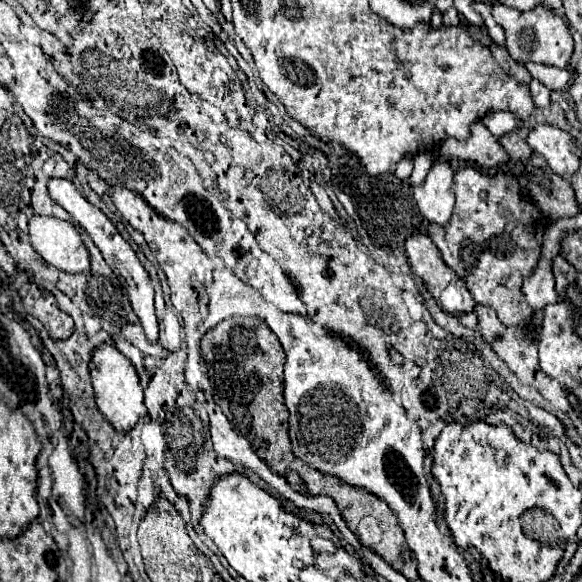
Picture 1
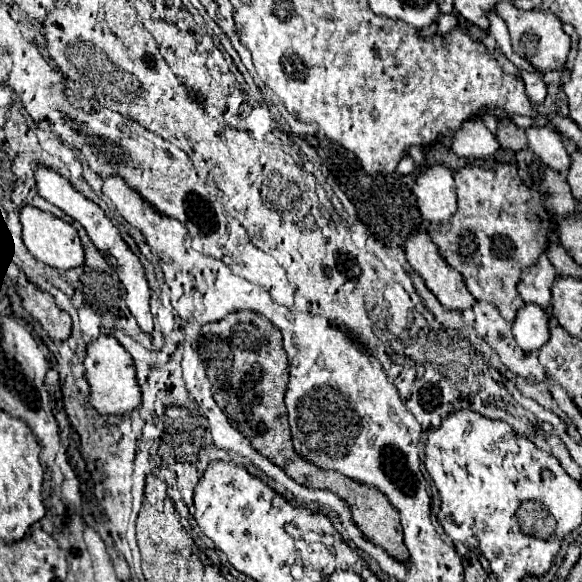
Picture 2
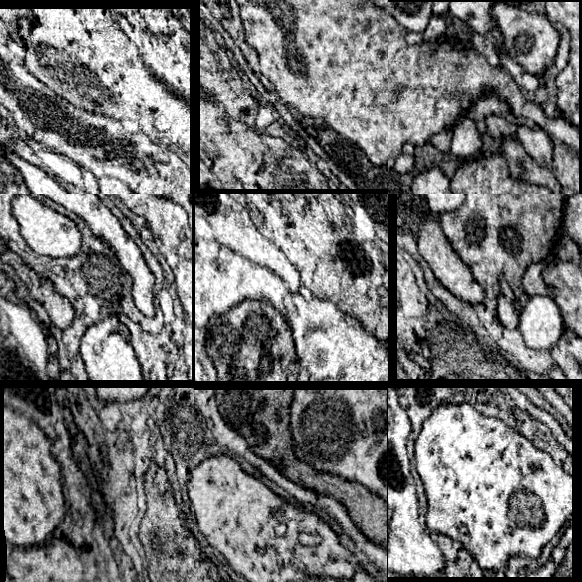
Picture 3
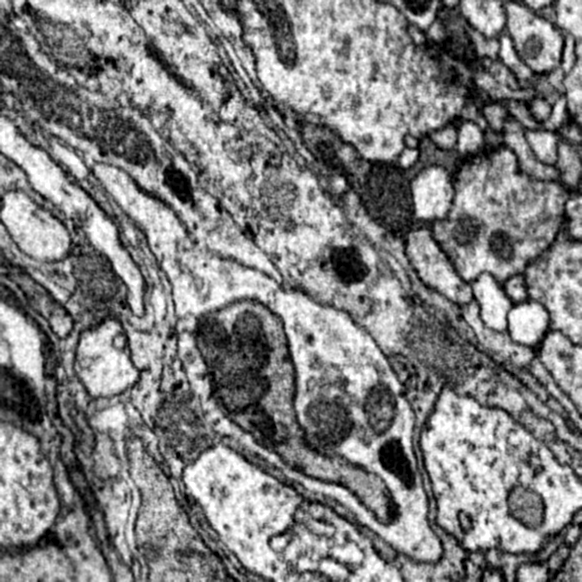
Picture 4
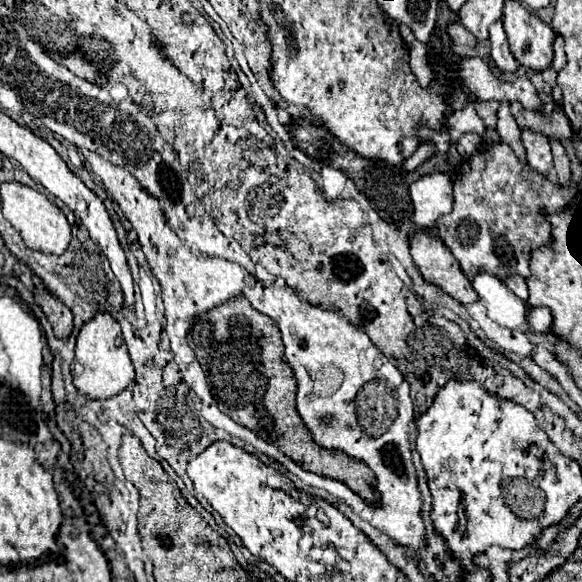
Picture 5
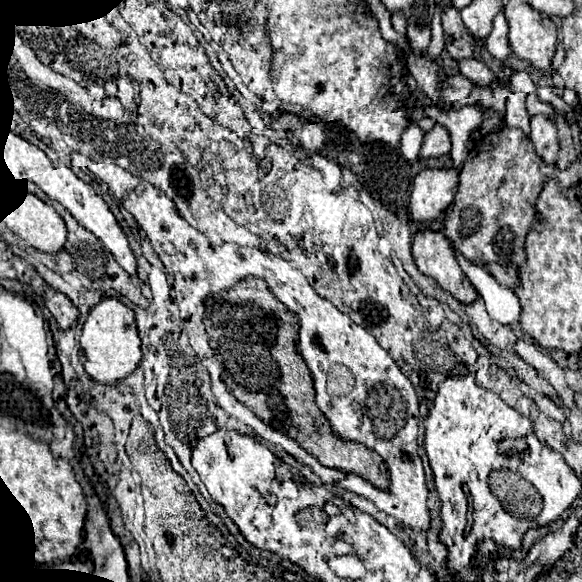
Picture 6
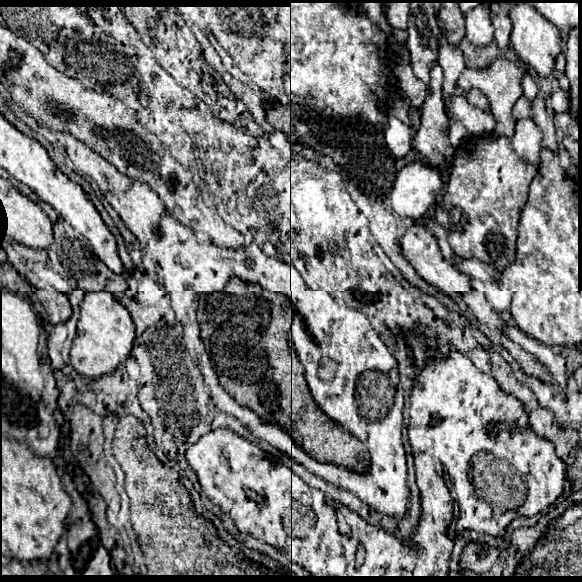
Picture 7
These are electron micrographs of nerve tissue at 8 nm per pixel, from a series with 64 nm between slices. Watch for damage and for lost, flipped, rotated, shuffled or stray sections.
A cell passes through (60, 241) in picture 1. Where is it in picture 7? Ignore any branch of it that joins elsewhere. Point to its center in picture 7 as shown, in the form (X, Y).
(20, 218)

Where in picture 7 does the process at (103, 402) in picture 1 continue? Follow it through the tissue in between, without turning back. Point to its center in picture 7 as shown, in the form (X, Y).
(105, 340)

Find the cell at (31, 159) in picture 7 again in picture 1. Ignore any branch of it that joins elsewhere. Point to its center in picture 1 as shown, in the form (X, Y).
(122, 259)

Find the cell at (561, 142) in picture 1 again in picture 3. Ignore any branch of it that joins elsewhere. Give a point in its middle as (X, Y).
(539, 145)

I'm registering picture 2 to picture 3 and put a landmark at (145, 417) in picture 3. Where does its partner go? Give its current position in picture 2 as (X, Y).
(137, 416)

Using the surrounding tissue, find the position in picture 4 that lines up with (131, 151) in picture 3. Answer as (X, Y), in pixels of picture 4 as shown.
(135, 141)

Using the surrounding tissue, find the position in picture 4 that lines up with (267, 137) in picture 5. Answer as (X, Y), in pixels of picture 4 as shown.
(269, 133)

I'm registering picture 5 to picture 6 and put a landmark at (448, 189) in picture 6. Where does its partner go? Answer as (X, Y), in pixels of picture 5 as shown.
(444, 197)

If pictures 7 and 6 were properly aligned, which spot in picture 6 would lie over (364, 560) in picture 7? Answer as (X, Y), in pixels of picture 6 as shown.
(378, 559)

